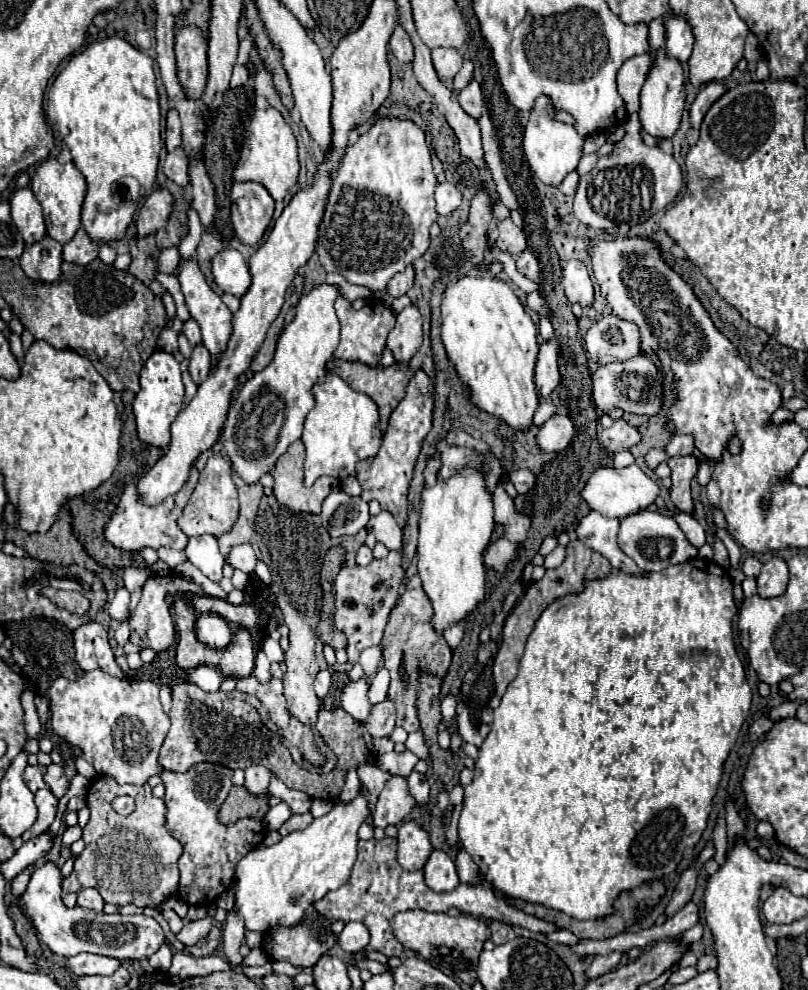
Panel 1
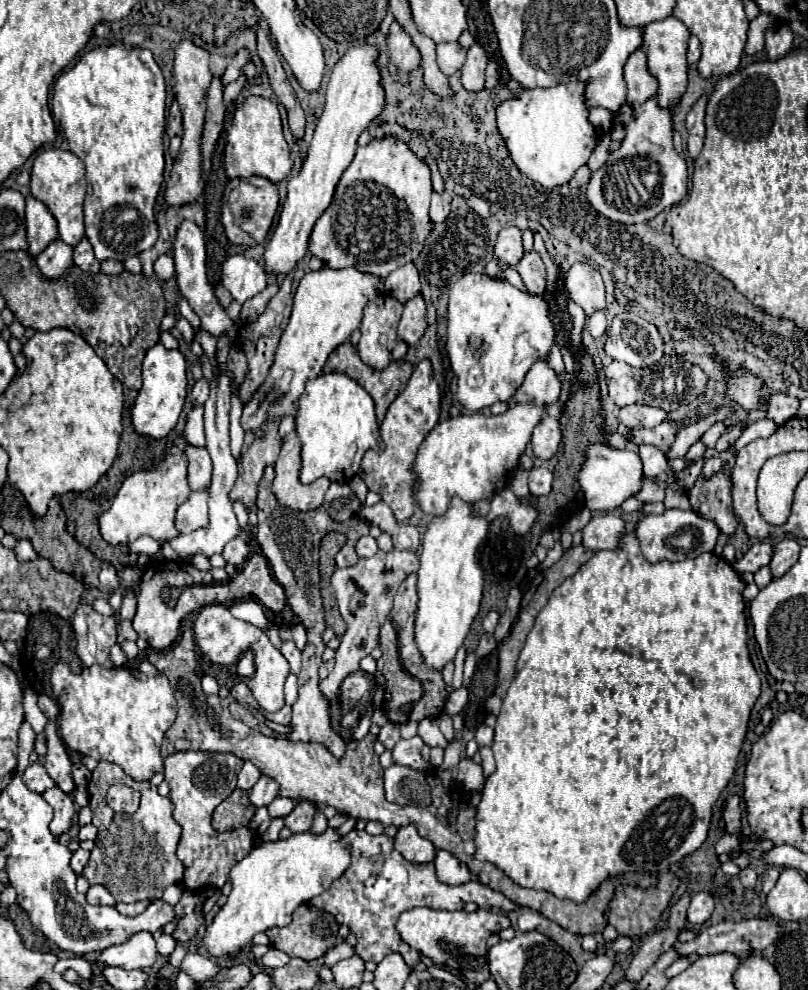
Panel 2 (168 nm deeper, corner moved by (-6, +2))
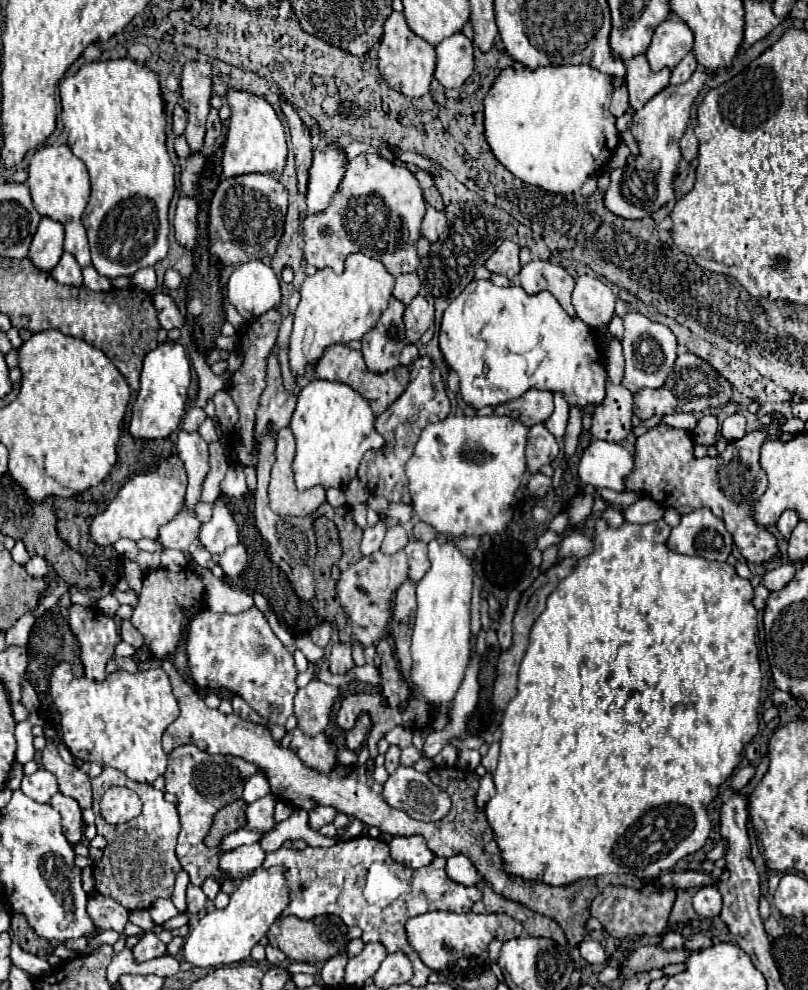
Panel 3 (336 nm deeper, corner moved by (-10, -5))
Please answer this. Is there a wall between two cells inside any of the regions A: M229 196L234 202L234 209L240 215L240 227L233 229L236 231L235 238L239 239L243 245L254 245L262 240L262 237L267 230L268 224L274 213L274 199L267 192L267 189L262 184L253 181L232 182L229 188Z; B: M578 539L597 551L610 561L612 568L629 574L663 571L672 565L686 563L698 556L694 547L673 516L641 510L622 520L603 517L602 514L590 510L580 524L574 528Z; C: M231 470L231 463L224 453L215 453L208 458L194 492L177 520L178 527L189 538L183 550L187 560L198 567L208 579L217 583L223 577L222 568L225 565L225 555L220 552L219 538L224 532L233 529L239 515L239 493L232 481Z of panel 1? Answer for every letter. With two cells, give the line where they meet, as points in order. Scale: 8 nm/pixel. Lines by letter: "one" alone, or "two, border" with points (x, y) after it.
A: one
B: two, border (621, 520), (616, 537), (618, 546), (639, 568), (645, 571)
C: two, border (189, 538), (206, 532), (218, 538)

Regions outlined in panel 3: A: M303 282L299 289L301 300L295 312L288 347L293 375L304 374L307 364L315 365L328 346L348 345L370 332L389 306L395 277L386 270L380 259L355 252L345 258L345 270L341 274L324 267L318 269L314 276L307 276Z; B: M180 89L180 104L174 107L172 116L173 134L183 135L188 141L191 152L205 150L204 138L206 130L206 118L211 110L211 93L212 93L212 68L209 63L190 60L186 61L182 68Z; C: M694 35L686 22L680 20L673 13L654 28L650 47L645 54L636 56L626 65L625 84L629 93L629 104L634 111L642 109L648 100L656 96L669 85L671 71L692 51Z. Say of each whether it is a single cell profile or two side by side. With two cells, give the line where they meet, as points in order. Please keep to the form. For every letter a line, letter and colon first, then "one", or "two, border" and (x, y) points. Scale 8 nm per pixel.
A: one
B: two, border (181, 103), (186, 113), (186, 125), (183, 134)
C: two, border (645, 54), (645, 58), (653, 70), (657, 71), (666, 66), (670, 71)

